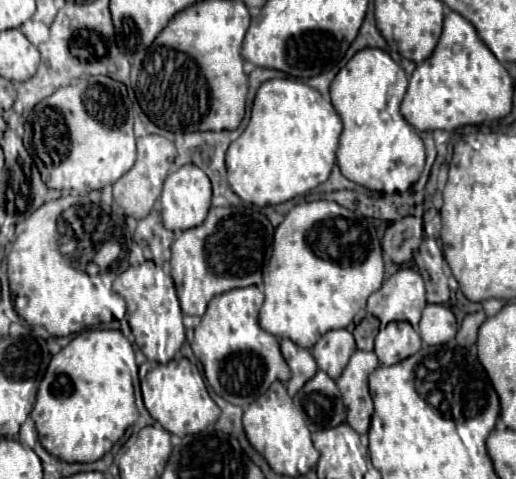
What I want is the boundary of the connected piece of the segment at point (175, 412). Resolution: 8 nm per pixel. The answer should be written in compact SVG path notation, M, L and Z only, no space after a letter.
M176 357L170 363L160 363L158 367L150 369L148 375L141 380L141 392L152 419L156 419L166 431L178 437L200 433L220 417L220 409L210 399L198 367L192 365L186 357Z

